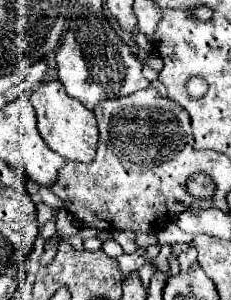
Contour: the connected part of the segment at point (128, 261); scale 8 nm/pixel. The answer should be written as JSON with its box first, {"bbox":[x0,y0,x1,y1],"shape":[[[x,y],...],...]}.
{"bbox":[118,250,150,276],"shape":[[[136,250],[136,252],[132,252],[132,254],[120,254],[118,258],[118,264],[120,264],[120,270],[122,270],[122,274],[126,276],[126,274],[130,274],[130,272],[134,272],[134,270],[140,270],[144,264],[148,264],[150,262],[150,256],[148,256],[148,252],[146,250]]]}

